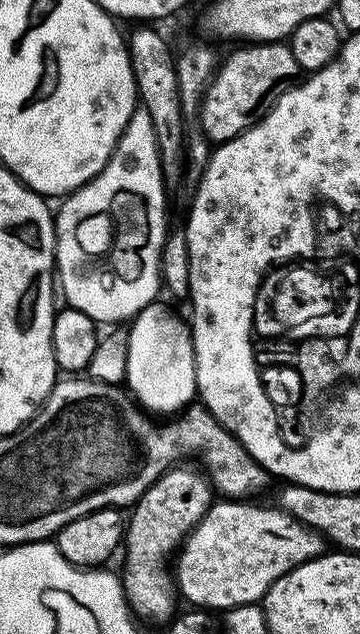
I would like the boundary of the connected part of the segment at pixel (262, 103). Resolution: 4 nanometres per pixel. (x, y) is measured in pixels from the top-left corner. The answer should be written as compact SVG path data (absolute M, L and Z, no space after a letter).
M264 42L243 46L246 46L243 50L221 59L206 93L202 96L201 133L214 144L232 140L237 134L243 134L250 126L256 125L283 90L298 85L303 73L300 64L296 64L296 56L292 56L289 45Z

